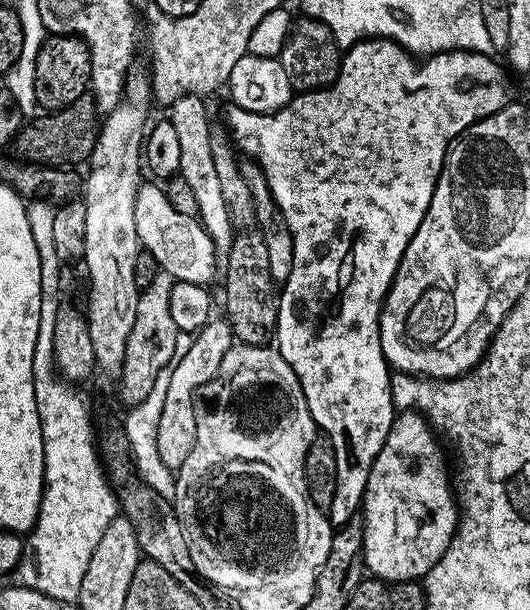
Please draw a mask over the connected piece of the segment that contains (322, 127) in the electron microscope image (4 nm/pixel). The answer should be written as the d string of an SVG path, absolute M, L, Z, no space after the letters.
M369 37L350 46L342 54L339 63L339 74L333 84L323 89L311 89L307 93L296 92L285 108L276 113L254 113L245 111L240 105L232 104L227 113L226 128L229 136L237 146L240 154L246 155L252 161L258 161L269 179L269 187L273 199L279 208L279 214L289 227L293 235L293 271L287 281L282 282L279 298L279 314L275 328L274 344L279 354L289 363L291 370L297 375L301 383L301 391L305 395L305 403L316 426L321 430L331 449L335 452L337 463L337 491L333 491L333 507L329 510L332 526L344 525L360 512L363 504L363 492L369 479L369 471L373 467L373 459L381 451L385 439L391 430L397 416L394 401L391 400L391 373L383 352L379 338L379 312L383 310L383 302L387 300L387 293L395 278L397 267L417 231L421 227L421 219L425 219L425 211L429 211L429 203L433 199L435 184L439 173L443 170L443 160L451 142L459 134L475 125L481 119L501 111L505 106L512 104L513 97L507 94L508 70L502 64L494 61L494 56L486 53L468 53L465 49L454 49L452 53L436 53L426 59L416 59L406 49L402 49L396 41L388 41L385 37Z

